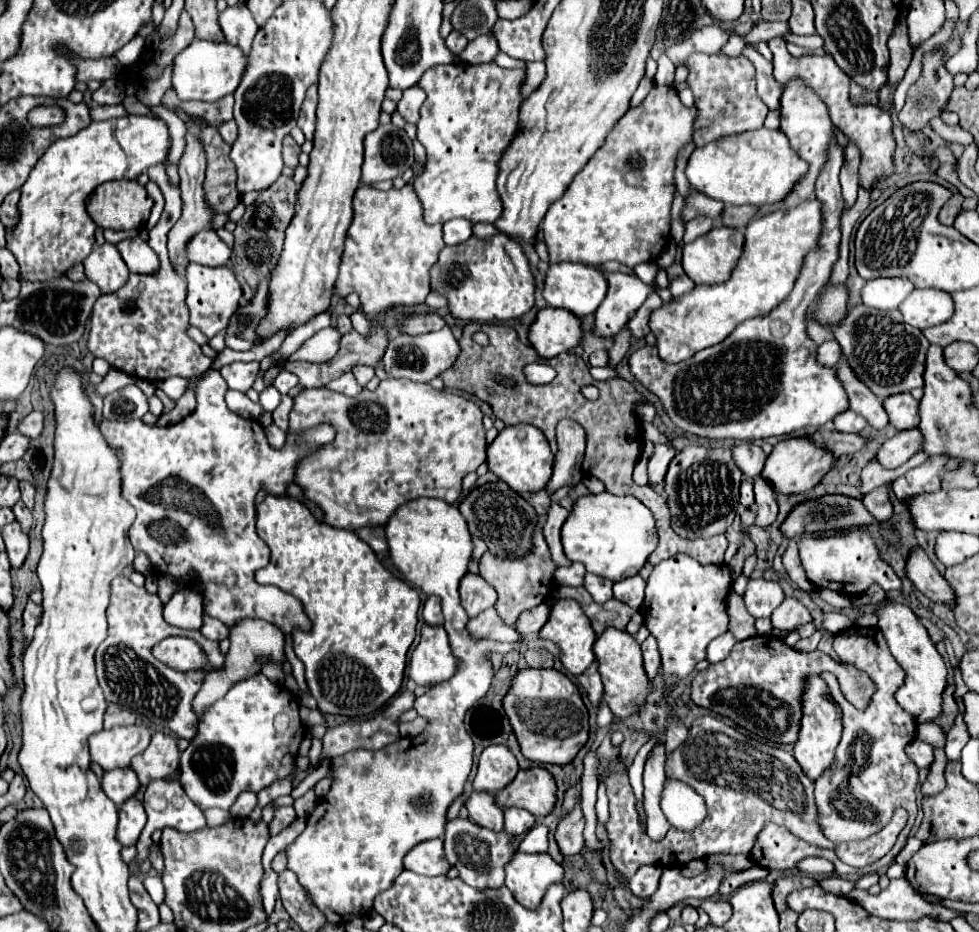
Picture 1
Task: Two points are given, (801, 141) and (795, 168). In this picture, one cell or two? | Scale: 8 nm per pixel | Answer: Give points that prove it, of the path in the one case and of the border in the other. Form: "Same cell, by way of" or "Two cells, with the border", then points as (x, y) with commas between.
Two cells, with the border (776, 203), (785, 201), (786, 197), (790, 195), (794, 187), (809, 170), (809, 163), (800, 157), (800, 154), (791, 146), (788, 136), (780, 129)

